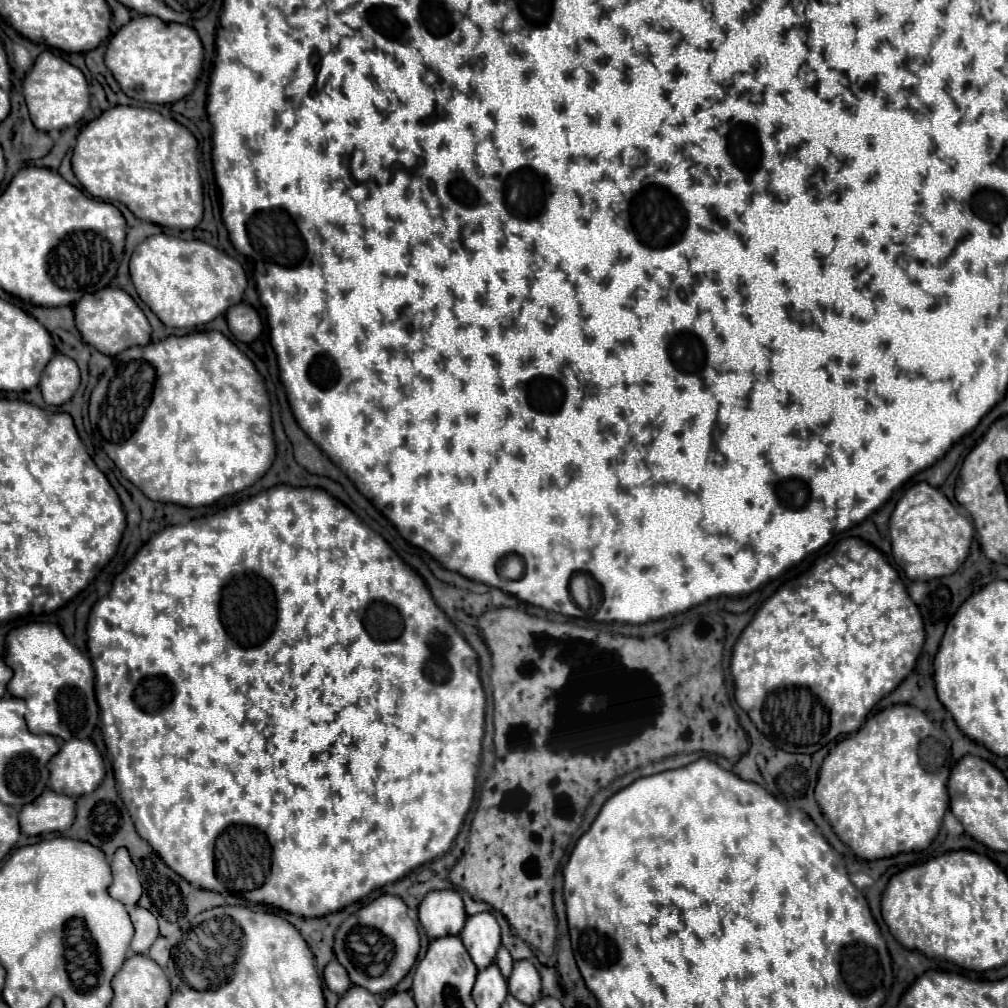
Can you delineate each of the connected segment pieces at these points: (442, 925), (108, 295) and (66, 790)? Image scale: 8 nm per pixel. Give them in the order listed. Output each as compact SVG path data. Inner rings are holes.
M429 891L419 905L419 921L429 939L459 935L465 925L467 913L463 909L463 899L457 891Z
M105 287L93 295L85 295L85 299L79 299L75 303L75 325L83 341L105 355L117 355L125 347L145 345L151 339L151 325L141 307L129 293L115 287Z
M89 739L65 741L49 761L49 787L69 797L95 791L103 777L103 757Z

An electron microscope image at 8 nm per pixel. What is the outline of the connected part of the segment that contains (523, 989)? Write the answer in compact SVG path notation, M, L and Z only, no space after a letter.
M515 961L513 973L507 983L509 993L529 1007L541 999L541 979L531 961Z

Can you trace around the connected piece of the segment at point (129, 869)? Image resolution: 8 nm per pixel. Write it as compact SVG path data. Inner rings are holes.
M119 847L111 859L111 871L113 871L113 883L109 885L107 893L113 899L121 899L121 903L133 907L141 897L141 881L137 875L137 867L131 861L131 855L125 847Z

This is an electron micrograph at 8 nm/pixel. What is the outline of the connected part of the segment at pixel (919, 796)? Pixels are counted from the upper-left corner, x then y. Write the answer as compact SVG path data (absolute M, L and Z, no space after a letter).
M891 705L863 723L863 727L841 739L823 759L815 785L815 799L831 823L837 837L849 845L855 855L873 861L897 853L921 851L937 835L943 813L949 807L945 783L953 763L949 763L949 737L921 709L911 705Z

